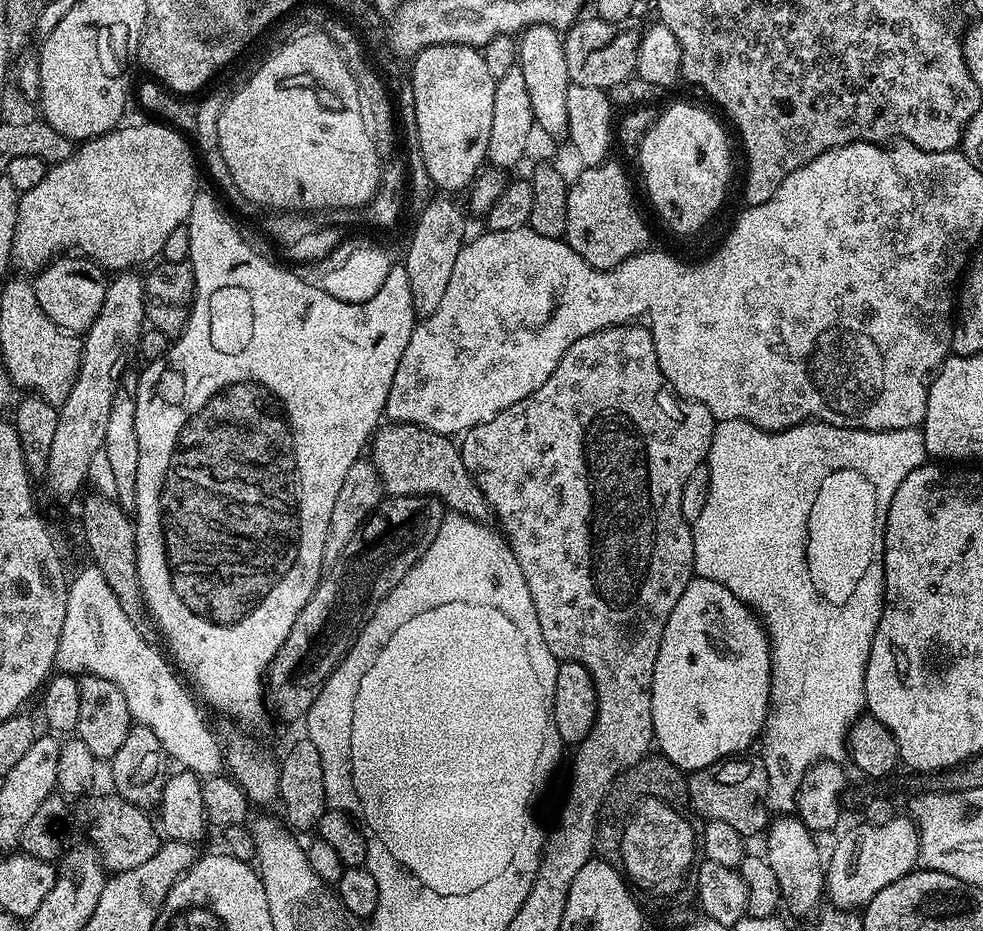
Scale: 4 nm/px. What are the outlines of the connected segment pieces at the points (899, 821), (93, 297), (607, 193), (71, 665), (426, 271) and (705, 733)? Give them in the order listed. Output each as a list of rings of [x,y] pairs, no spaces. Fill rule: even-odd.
[[[893,815],[890,822],[874,824],[863,822],[856,824],[836,845],[832,848],[832,857],[826,860],[826,896],[832,899],[837,909],[860,910],[865,904],[870,903],[878,890],[886,890],[890,882],[898,882],[907,872],[917,867],[920,858],[920,830],[916,827],[916,821],[911,815]]]
[[[64,254],[45,264],[39,269],[35,277],[38,306],[46,310],[46,318],[67,332],[83,334],[98,318],[98,310],[102,310],[102,302],[106,298],[105,269],[101,268],[95,260],[89,260],[79,254]]]
[[[605,162],[581,167],[568,185],[566,198],[566,230],[563,239],[591,268],[616,268],[624,260],[645,251],[648,228],[636,209],[632,184],[620,164]]]
[[[87,567],[76,577],[73,575],[68,585],[66,622],[62,624],[55,667],[61,672],[87,673],[114,682],[122,690],[122,698],[126,698],[133,721],[157,735],[171,761],[201,778],[221,775],[225,769],[223,747],[192,701],[193,693],[184,689],[169,657],[144,641],[145,633],[130,622],[126,610],[114,598],[114,590],[102,578],[102,570]]]
[[[440,194],[429,200],[428,205],[419,209],[420,217],[416,220],[416,229],[412,232],[412,241],[408,244],[408,253],[402,257],[406,270],[406,278],[410,282],[410,298],[414,298],[414,310],[417,317],[423,318],[434,314],[442,306],[442,294],[446,294],[446,285],[450,282],[450,273],[454,270],[454,262],[458,262],[458,254],[464,248],[464,212],[455,204],[453,197]]]
[[[692,579],[682,590],[678,606],[666,622],[652,683],[652,734],[659,755],[685,774],[720,760],[739,757],[761,739],[772,703],[772,646],[763,623],[753,609],[726,586],[713,580]]]

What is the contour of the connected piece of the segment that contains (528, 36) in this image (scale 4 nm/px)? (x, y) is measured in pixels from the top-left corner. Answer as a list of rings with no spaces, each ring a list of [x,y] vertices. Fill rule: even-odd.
[[[534,26],[527,28],[525,32],[519,33],[518,47],[520,49],[520,59],[518,66],[522,70],[522,78],[526,81],[526,90],[530,90],[530,110],[532,119],[537,129],[544,128],[548,136],[563,137],[568,130],[568,99],[566,90],[570,83],[568,71],[566,70],[566,54],[564,53],[564,36],[559,31],[550,26]]]

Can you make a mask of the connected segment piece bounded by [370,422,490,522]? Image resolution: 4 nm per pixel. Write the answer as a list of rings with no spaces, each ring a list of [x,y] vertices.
[[[388,422],[375,433],[370,444],[370,452],[371,448],[370,459],[372,465],[376,467],[383,491],[389,497],[422,496],[421,498],[435,498],[443,503],[445,509],[462,514],[471,520],[484,522],[489,519],[490,509],[486,498],[482,494],[482,490],[478,490],[470,470],[466,470],[466,466],[460,457],[459,447],[449,437],[438,434],[434,430],[426,430],[417,424]]]

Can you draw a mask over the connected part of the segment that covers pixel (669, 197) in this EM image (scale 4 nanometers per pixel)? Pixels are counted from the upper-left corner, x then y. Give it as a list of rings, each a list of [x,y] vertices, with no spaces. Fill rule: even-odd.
[[[672,104],[665,112],[661,111],[641,136],[638,155],[648,200],[678,235],[688,236],[698,231],[723,206],[728,183],[732,180],[732,152],[728,149],[728,136],[723,126],[706,109],[695,108],[692,104]]]

